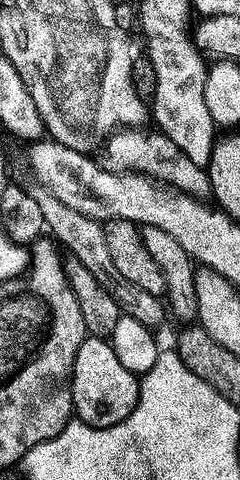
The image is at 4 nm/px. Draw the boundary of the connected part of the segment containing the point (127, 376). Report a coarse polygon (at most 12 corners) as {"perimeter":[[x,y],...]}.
{"perimeter":[[88,337],[71,384],[78,422],[116,427],[139,408],[140,376]]}

